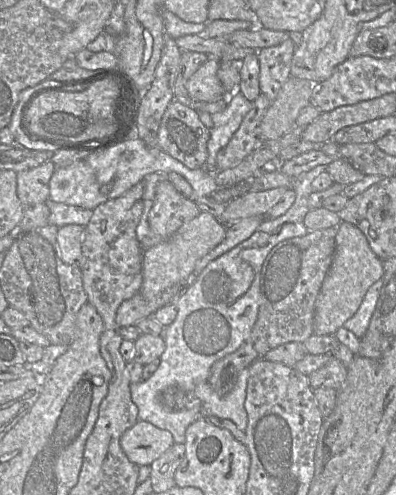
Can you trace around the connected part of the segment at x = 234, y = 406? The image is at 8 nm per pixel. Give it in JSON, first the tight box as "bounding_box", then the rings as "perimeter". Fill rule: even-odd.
{"bounding_box":[194,370,249,432],"perimeter":[[[243,370],[234,386],[226,395],[219,396],[208,384],[200,383],[194,390],[194,396],[201,404],[205,416],[229,419],[236,427],[245,432],[247,413],[244,407],[249,371]]]}

